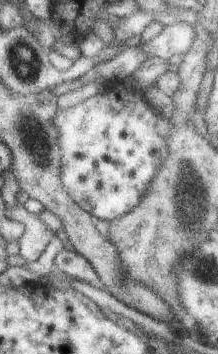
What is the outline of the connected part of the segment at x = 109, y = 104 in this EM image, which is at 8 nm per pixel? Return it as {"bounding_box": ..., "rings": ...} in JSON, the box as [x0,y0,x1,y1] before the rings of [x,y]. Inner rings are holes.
{"bounding_box":[52,84,172,222],"rings":[[[109,84],[105,89],[91,98],[85,99],[70,108],[56,110],[52,126],[56,130],[56,149],[60,160],[60,184],[74,204],[96,220],[110,222],[124,212],[130,212],[132,206],[146,192],[146,184],[154,176],[158,162],[166,154],[166,136],[172,134],[169,119],[160,116],[159,110],[149,103],[136,104],[135,91],[139,88],[121,88]]]}

